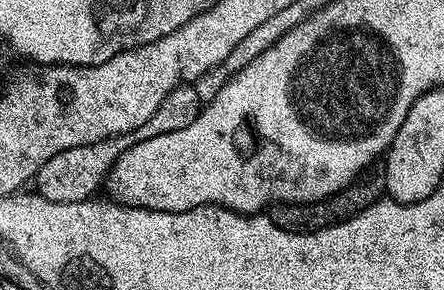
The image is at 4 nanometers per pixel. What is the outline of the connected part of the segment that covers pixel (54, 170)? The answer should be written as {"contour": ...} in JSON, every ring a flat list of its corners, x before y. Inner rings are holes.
{"contour":[[191,83,176,85,173,92,165,95,159,110,141,127,134,129,132,133,122,133,120,137,107,137,104,141,98,141,92,145,69,147,69,151,53,153,50,159,44,161,40,169,35,171,34,192,38,196,57,203,73,203,94,198,98,194,95,192,101,189,101,186,106,182,108,173,117,163,117,159,121,159,121,155,125,155,125,151,129,151,145,139,165,135,169,131,177,131,181,127,193,123,193,119,201,108,199,93,195,88,196,86]]}

